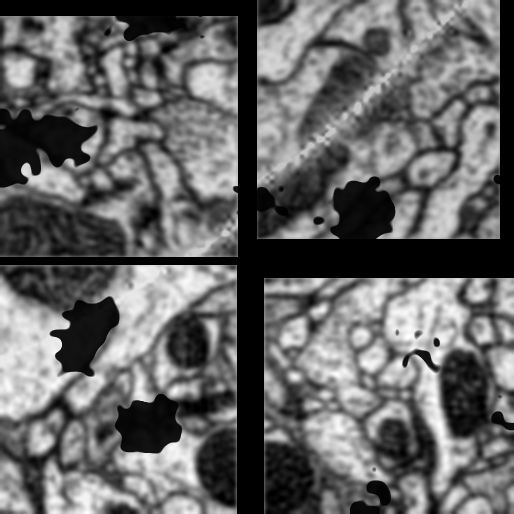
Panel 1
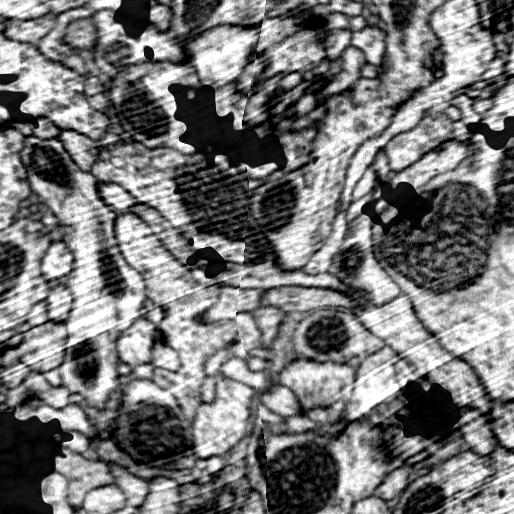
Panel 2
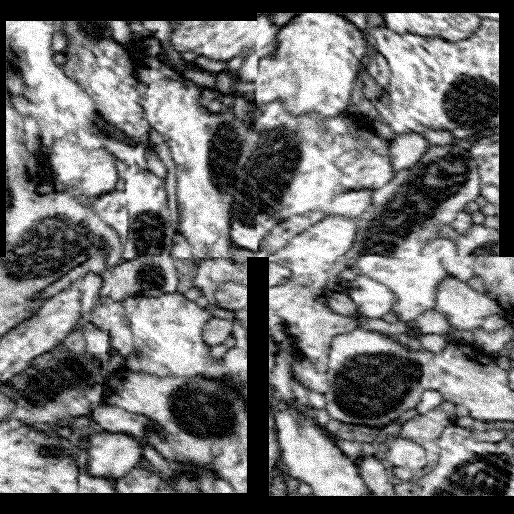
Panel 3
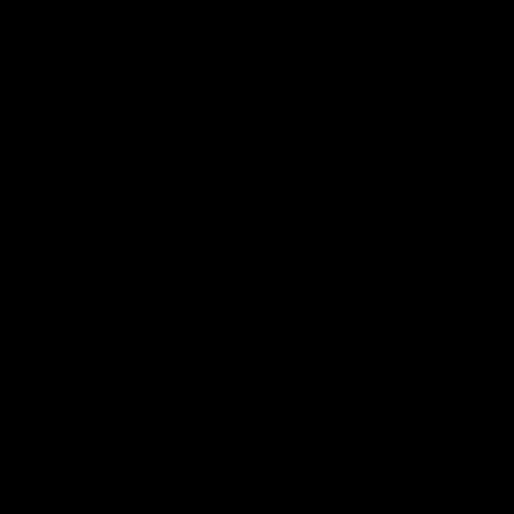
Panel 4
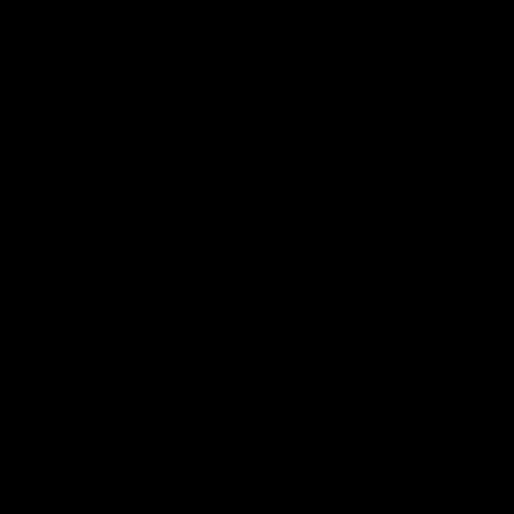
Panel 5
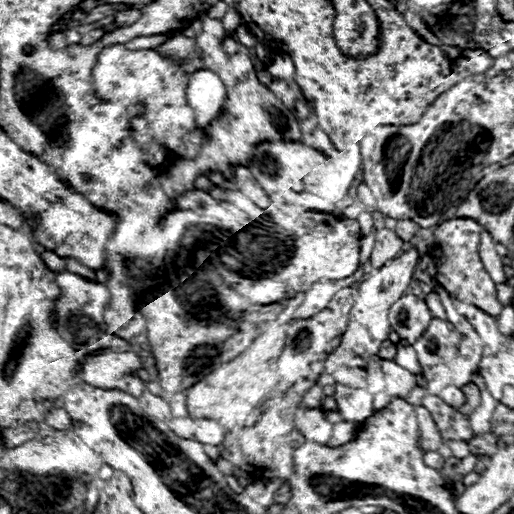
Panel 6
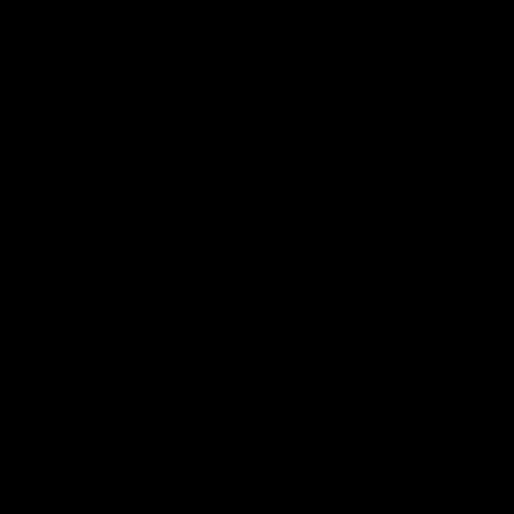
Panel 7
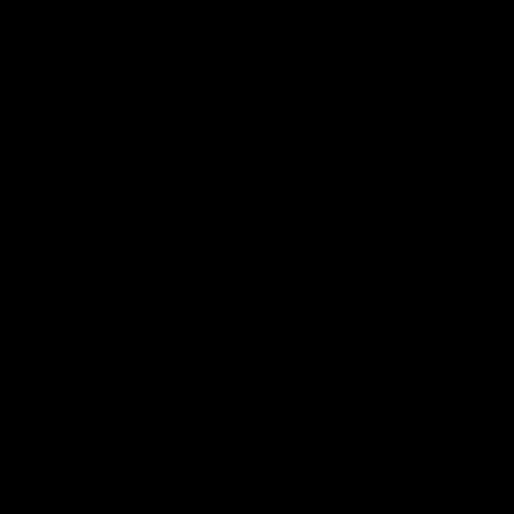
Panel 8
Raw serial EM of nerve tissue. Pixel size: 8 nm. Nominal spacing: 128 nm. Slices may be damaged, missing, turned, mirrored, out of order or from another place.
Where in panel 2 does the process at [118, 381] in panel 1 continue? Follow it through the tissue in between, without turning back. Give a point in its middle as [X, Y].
[404, 372]

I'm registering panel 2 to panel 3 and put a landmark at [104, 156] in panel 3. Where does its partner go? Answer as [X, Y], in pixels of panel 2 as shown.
[401, 149]

